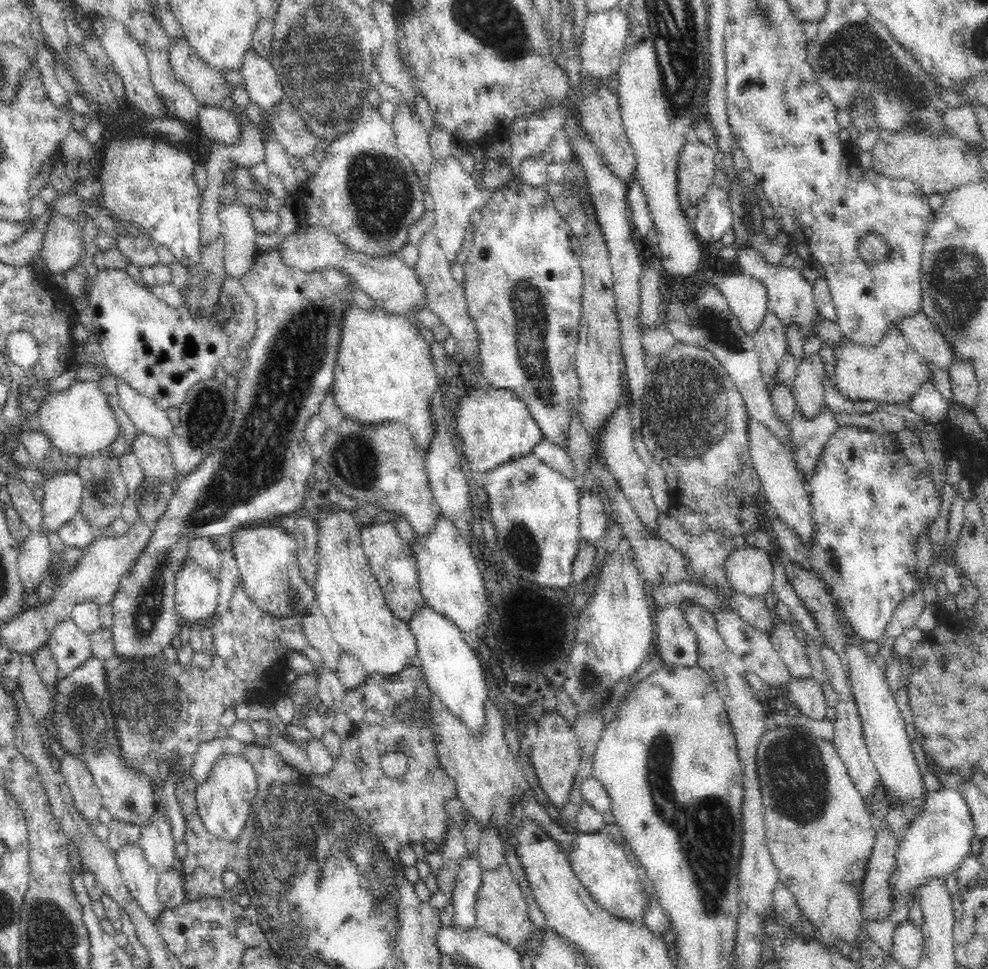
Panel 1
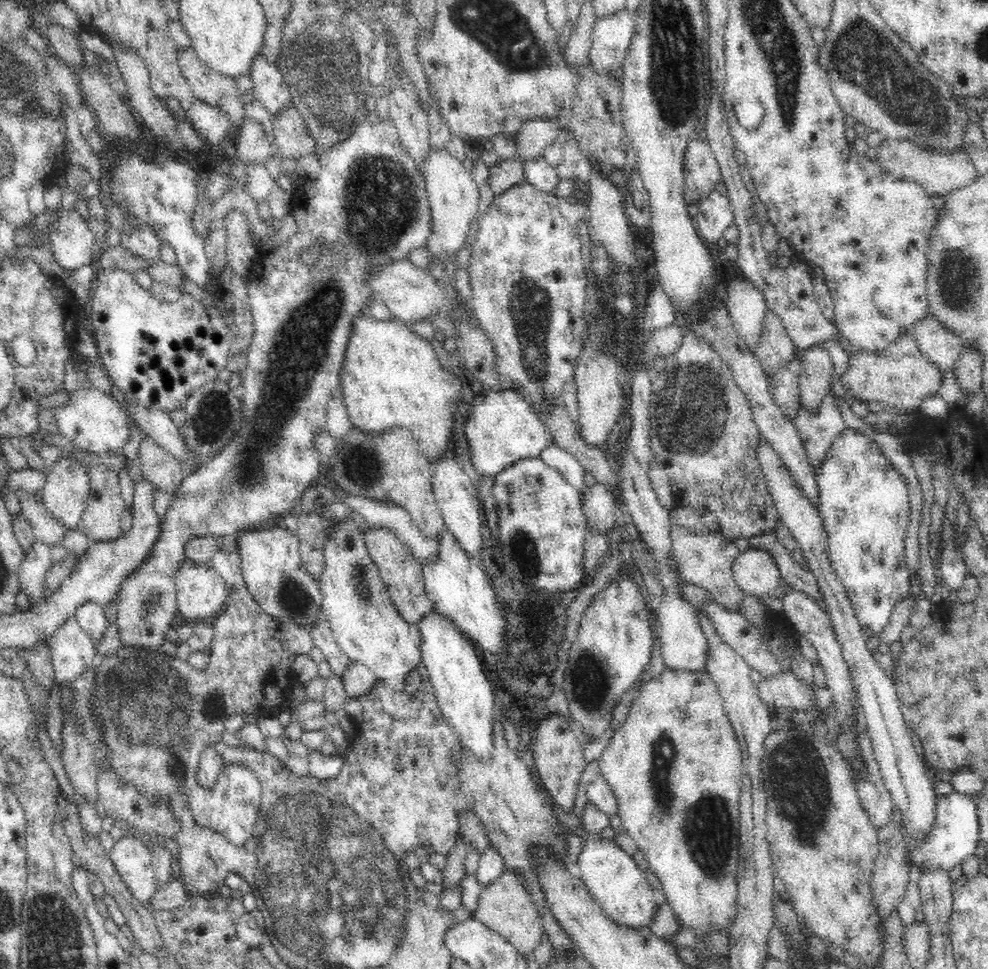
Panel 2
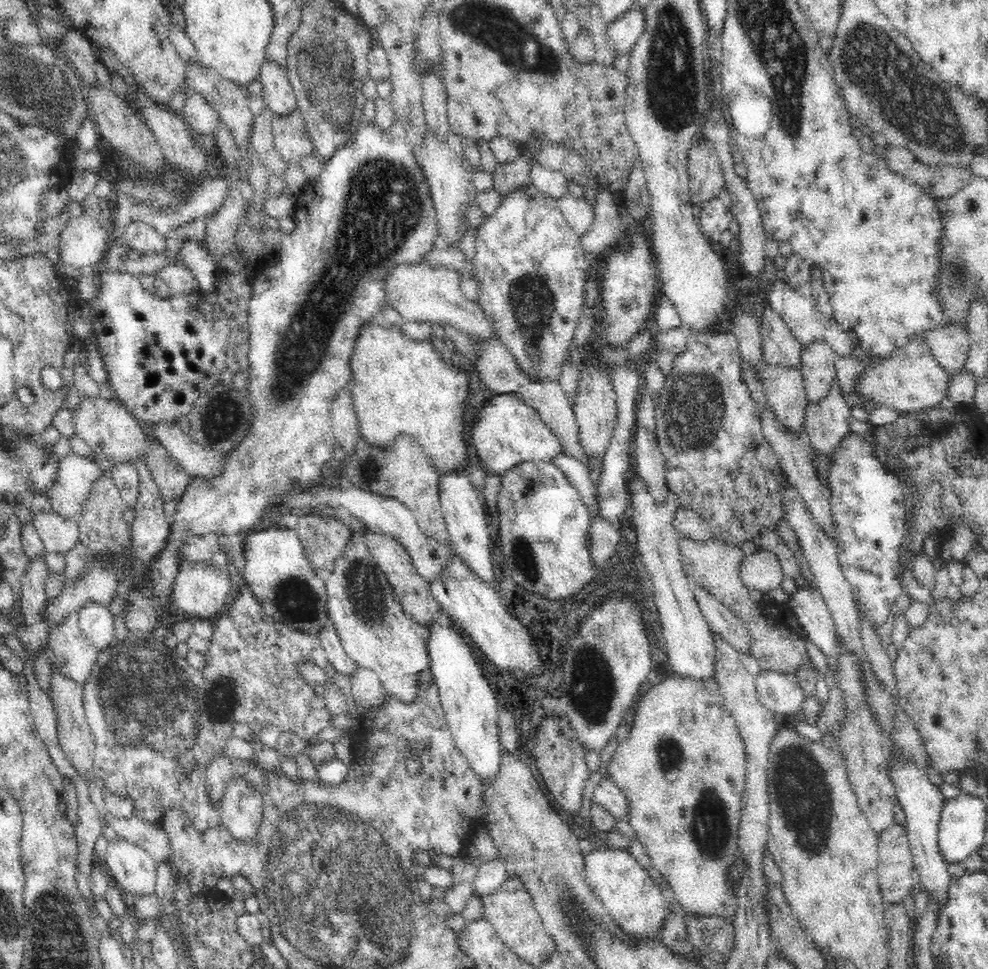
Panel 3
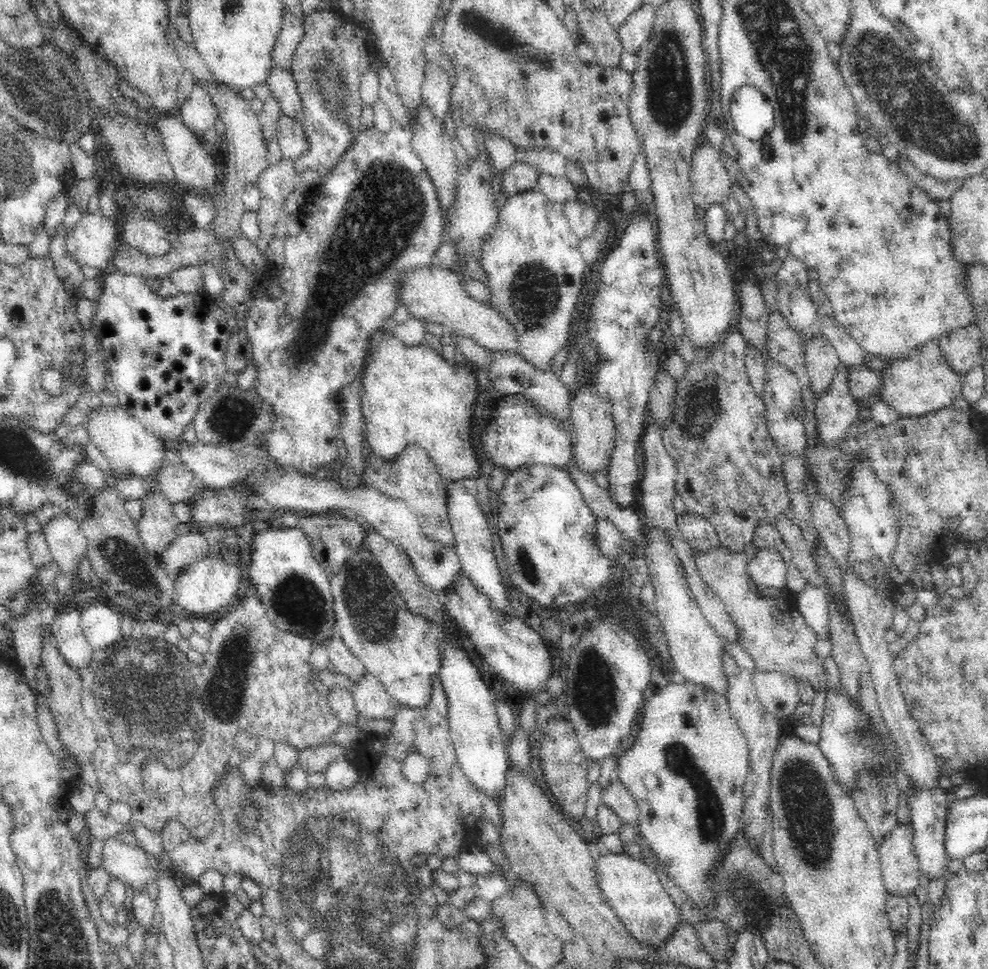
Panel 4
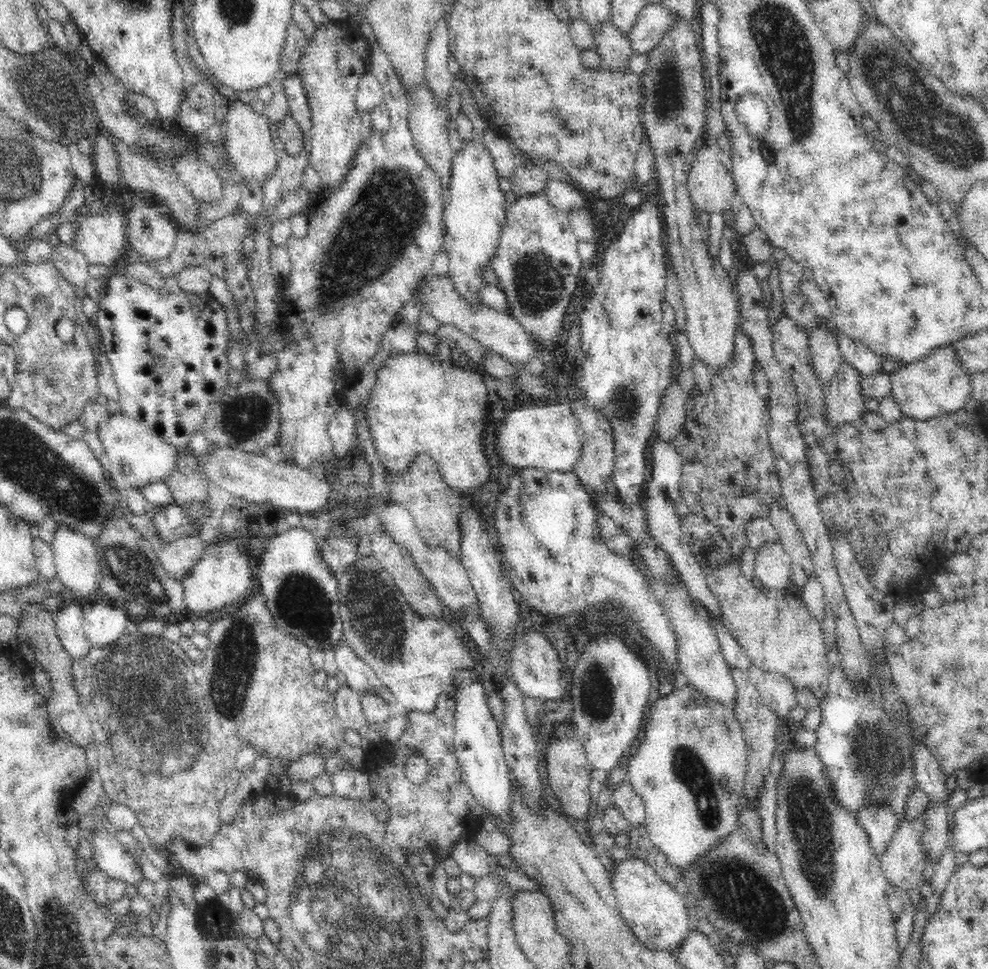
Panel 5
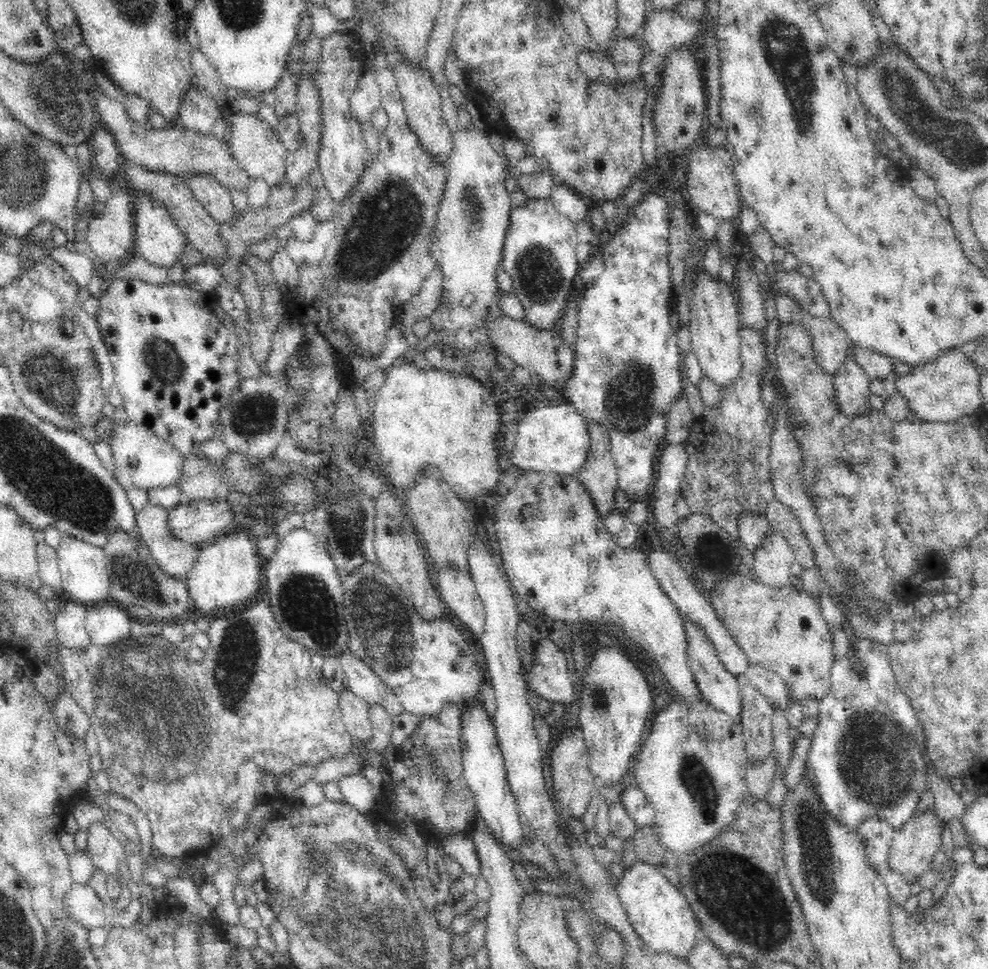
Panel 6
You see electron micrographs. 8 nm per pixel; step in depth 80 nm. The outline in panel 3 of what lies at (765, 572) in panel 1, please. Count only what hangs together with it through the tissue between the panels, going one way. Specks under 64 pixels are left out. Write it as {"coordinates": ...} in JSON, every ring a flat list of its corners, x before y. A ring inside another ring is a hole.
{"coordinates":[[759,549,742,560,740,577,750,590,757,589,765,593,780,588,785,578,777,555,764,549]]}

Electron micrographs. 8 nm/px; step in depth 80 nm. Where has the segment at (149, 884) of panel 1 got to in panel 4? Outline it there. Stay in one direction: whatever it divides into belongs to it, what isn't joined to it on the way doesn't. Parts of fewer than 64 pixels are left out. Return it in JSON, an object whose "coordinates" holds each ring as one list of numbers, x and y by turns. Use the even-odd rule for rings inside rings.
{"coordinates":[[115,838,103,842,101,867,109,875,131,885,135,892,144,891,148,884,157,881,158,873,149,864,142,848,126,845]]}

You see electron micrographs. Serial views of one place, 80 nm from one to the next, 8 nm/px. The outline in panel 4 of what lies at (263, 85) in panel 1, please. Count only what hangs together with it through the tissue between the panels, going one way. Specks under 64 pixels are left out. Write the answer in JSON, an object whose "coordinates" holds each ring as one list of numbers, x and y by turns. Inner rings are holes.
{"coordinates":[[272,66,272,70,271,78,266,82,270,95,274,95,280,101,282,114,304,122,304,105,294,76,289,70,280,68,280,66]]}

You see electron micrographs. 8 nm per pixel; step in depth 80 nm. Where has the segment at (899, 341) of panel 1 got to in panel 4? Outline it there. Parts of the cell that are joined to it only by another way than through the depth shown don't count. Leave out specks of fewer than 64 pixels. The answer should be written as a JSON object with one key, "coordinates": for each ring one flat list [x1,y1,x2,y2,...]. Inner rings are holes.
{"coordinates":[[938,343,919,349,910,358,887,360,886,367,880,373,884,388,879,399,888,402,903,418,926,417,938,410,950,409,964,390,964,374,952,369]]}

